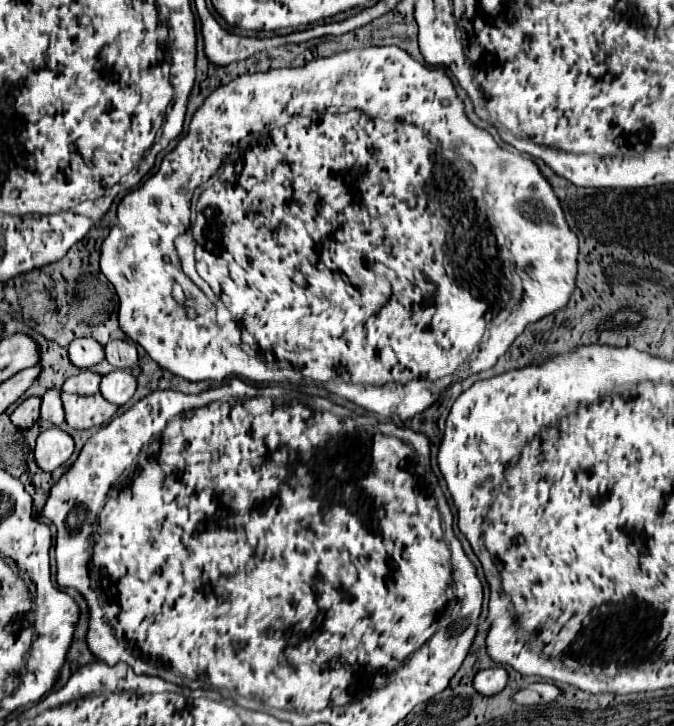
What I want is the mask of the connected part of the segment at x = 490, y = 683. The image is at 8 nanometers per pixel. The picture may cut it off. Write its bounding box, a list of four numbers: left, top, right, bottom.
[474,667,508,695]

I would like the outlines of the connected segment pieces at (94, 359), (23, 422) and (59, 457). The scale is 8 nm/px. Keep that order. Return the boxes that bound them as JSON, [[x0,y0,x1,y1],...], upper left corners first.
[[68,339,104,369],[10,397,42,429],[34,427,74,471]]

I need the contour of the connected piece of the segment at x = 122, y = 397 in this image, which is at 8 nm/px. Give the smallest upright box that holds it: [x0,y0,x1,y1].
[100,369,138,405]

